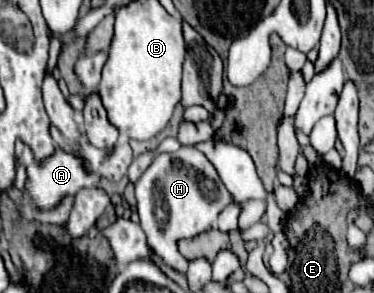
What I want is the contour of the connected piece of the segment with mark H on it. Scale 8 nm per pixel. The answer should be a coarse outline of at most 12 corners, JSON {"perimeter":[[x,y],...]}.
{"perimeter":[[196,148],[158,154],[136,182],[148,244],[186,272],[176,242],[232,202]]}

